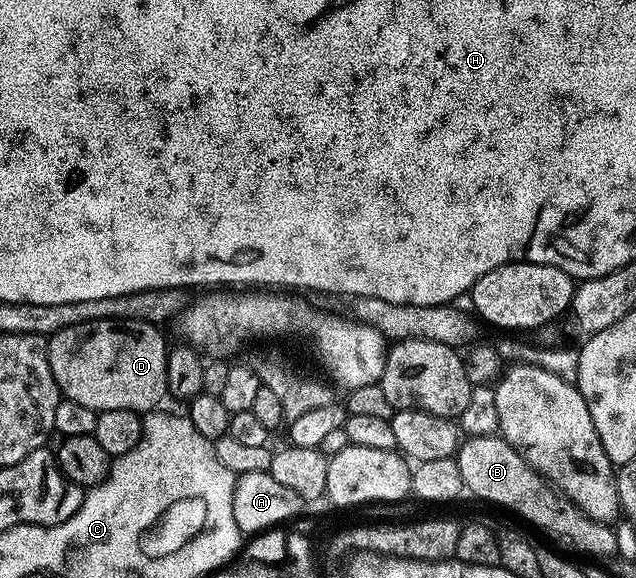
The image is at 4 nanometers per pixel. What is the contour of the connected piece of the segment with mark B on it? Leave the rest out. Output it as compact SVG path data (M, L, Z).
M497 434L469 436L459 446L456 462L462 486L467 492L471 491L478 499L487 499L490 503L499 503L500 506L515 511L520 518L539 527L551 539L551 544L559 543L554 545L563 552L579 551L582 555L591 555L594 558L591 560L594 561L604 561L600 559L619 554L618 533L610 523L601 523L585 515L571 499L543 479L513 445Z

